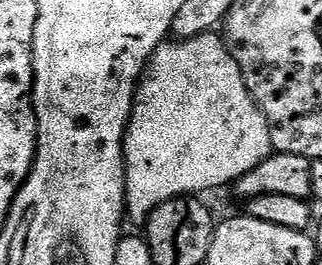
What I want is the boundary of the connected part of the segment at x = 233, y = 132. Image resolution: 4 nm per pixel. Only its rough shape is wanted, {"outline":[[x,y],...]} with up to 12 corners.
{"outline":[[220,33],[166,40],[125,129],[125,212],[274,153]]}

